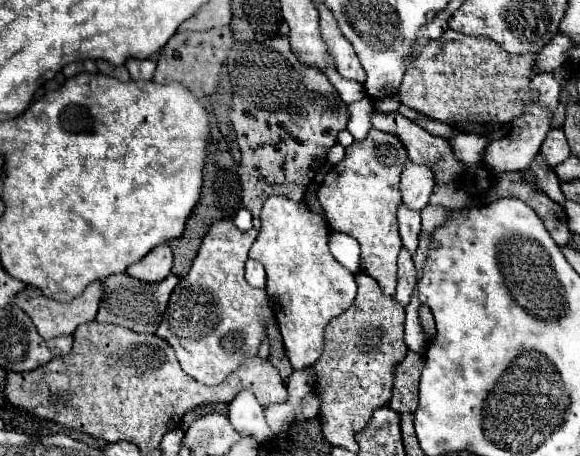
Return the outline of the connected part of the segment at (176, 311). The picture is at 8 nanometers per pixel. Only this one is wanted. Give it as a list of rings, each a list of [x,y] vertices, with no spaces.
[[[230,220],[214,222],[202,240],[190,272],[172,292],[156,332],[172,344],[182,370],[208,386],[224,382],[248,356],[256,356],[260,342],[266,338],[258,322],[260,306],[268,302],[266,290],[252,288],[244,280],[244,264],[256,236],[254,228],[240,232]]]

